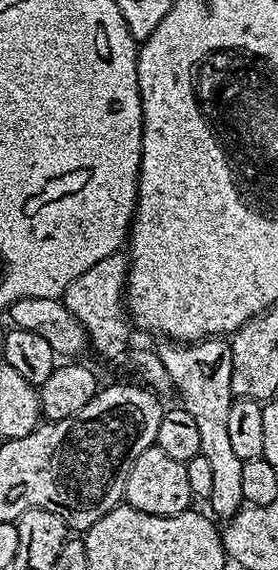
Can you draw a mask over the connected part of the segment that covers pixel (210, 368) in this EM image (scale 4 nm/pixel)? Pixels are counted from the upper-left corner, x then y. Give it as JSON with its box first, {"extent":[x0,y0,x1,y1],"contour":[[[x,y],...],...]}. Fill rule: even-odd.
{"extent":[156,337,246,521],"contour":[[[211,337],[200,339],[197,343],[180,343],[177,341],[163,342],[162,348],[157,348],[156,353],[168,369],[173,390],[178,390],[180,406],[188,413],[192,413],[192,418],[196,421],[196,430],[200,433],[200,449],[202,455],[208,461],[208,470],[212,472],[212,493],[208,500],[209,514],[225,521],[240,510],[246,503],[246,498],[242,492],[242,465],[244,460],[236,457],[236,452],[232,450],[232,444],[228,438],[228,413],[232,409],[235,395],[232,393],[232,353],[230,344],[225,338]]]}

